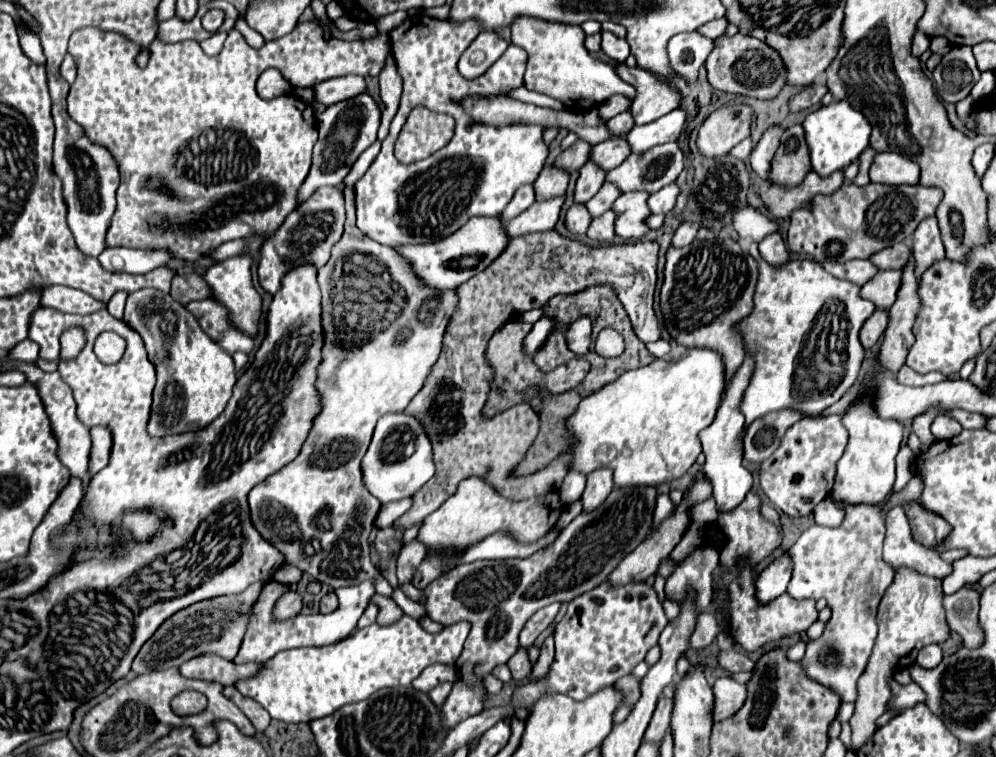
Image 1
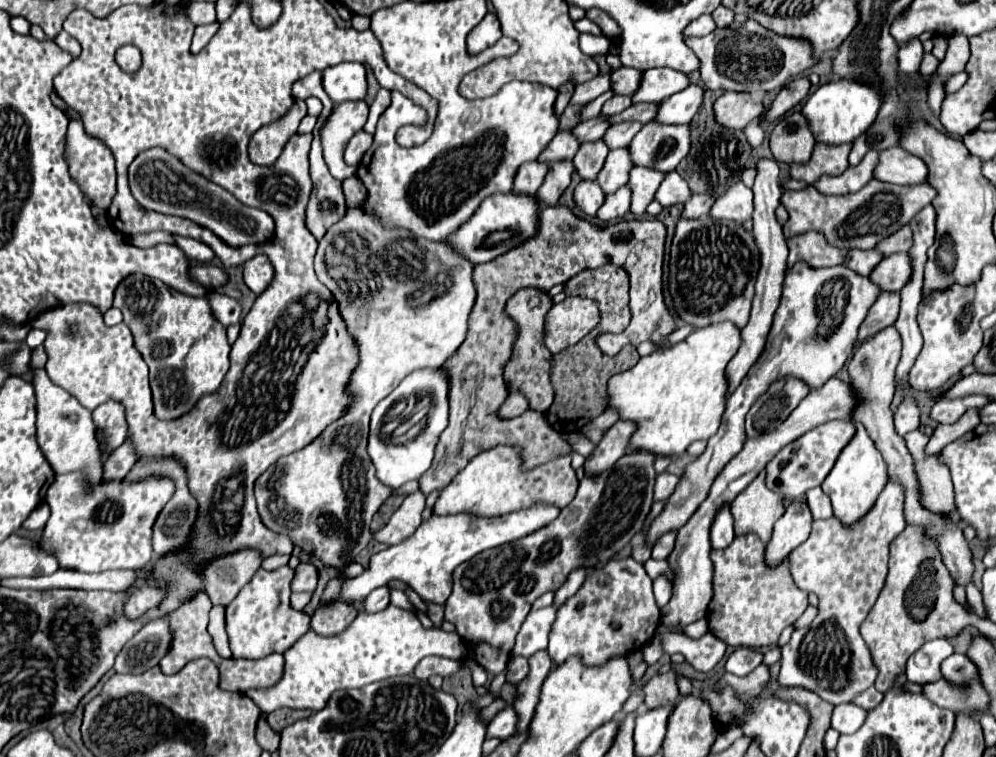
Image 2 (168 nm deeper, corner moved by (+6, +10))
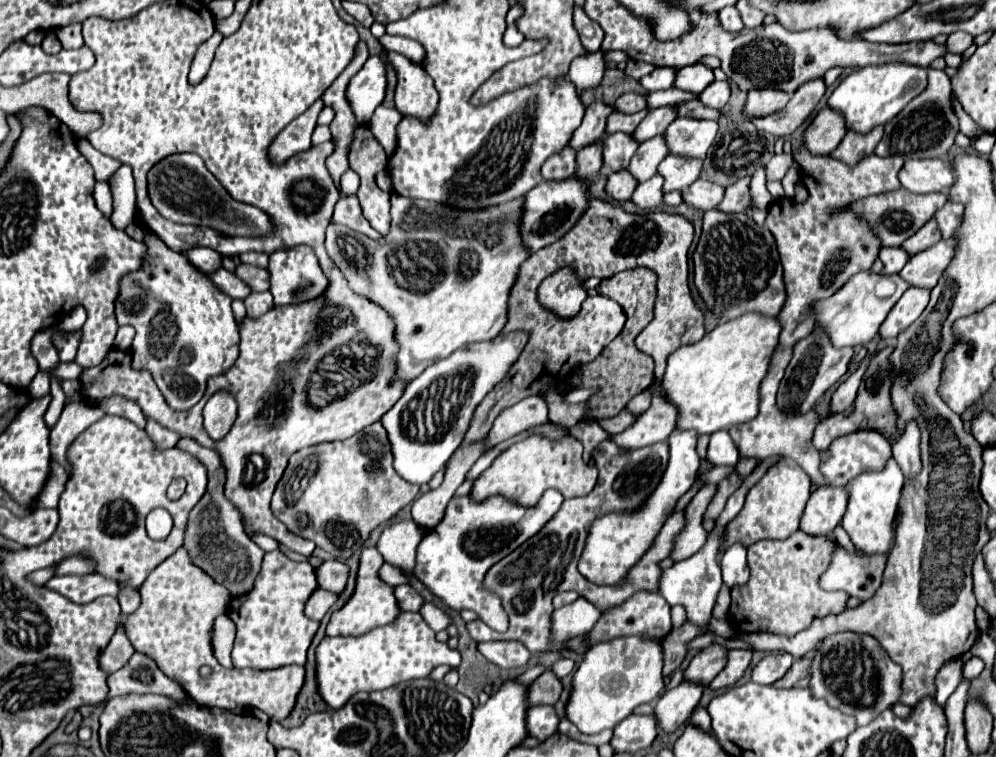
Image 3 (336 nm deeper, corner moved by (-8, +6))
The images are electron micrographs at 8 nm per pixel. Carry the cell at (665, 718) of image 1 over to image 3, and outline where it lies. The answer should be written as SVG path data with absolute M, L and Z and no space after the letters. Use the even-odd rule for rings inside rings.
M712 644L692 658L688 670L684 672L684 678L690 682L710 684L718 676L718 672L724 670L726 662L728 662L728 650L720 644Z

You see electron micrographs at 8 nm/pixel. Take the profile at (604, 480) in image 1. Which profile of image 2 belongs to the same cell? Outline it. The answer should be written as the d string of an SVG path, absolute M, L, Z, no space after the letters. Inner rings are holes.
M618 420L602 436L602 440L596 446L594 454L590 454L590 458L586 458L584 472L590 474L590 476L598 476L598 474L602 474L602 470L608 470L610 466L614 466L614 462L624 456L626 442L630 440L632 432L634 432L634 424L632 422L620 422Z

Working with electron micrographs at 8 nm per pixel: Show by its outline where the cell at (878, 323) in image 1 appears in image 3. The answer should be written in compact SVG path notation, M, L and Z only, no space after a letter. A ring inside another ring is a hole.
M910 288L904 292L904 296L896 302L896 306L890 310L888 318L880 326L880 336L888 342L894 342L898 332L908 328L928 306L930 290L926 288Z

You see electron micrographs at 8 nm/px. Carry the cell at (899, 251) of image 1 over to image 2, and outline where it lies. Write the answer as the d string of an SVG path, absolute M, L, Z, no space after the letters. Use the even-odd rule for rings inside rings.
M904 226L898 232L894 232L892 236L878 242L876 250L882 252L884 256L890 256L896 252L906 252L906 250L910 250L910 246L912 246L912 232L910 232L910 226Z

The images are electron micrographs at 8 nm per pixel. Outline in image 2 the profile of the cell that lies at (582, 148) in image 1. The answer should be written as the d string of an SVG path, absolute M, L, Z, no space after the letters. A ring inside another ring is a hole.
M598 116L598 118L592 118L592 120L586 120L586 122L580 122L574 130L572 130L572 134L578 138L578 142L582 144L582 142L596 142L596 140L600 140L602 136L604 136L604 132L608 130L608 122L602 118L602 116Z

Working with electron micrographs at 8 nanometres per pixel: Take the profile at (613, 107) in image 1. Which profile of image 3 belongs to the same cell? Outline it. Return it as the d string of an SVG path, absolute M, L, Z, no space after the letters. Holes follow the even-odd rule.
M656 68L652 74L644 76L640 82L648 92L672 88L676 80L676 68Z

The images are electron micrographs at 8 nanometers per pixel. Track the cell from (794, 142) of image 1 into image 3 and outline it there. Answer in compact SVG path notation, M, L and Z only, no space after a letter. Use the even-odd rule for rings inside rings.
M824 106L806 128L804 146L808 146L808 150L818 156L830 154L842 142L846 132L848 130L844 130L844 118L840 118L840 114L836 114L836 110L830 106Z

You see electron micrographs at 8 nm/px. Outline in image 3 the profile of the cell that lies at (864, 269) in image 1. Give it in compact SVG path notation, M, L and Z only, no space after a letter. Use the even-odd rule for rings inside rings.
M894 246L894 248L882 248L880 256L876 258L872 272L876 274L898 274L906 262L910 260L910 254L902 248L902 246Z

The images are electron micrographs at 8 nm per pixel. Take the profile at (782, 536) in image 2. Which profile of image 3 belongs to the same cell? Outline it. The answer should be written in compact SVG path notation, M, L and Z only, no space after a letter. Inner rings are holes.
M824 484L818 488L804 510L800 530L806 534L826 536L840 524L848 504L848 490L846 486L832 486Z

